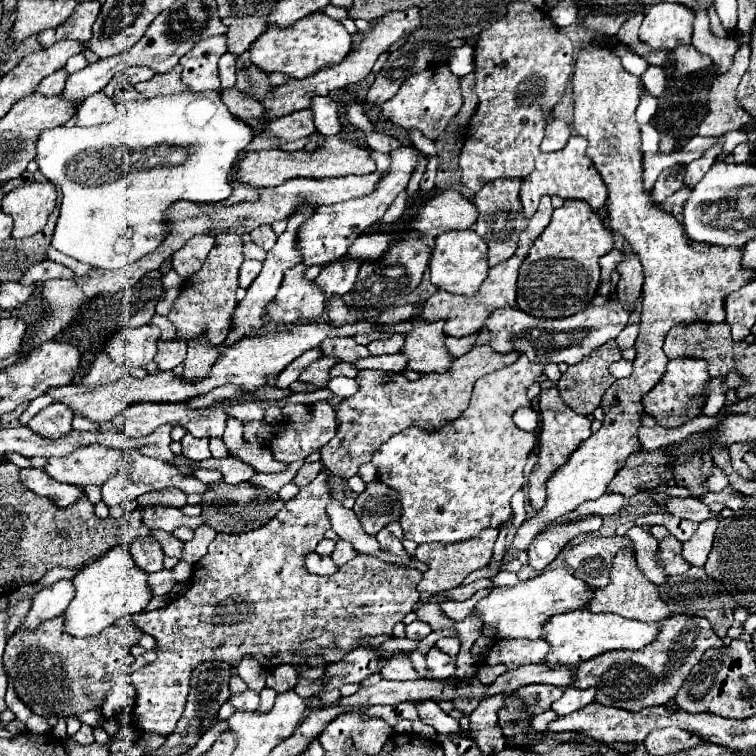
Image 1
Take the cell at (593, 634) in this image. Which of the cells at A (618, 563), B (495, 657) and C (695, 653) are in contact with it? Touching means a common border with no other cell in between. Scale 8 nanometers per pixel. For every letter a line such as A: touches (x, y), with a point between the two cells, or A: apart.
A: touches (621, 616)
B: touches (547, 648)
C: touches (620, 648)

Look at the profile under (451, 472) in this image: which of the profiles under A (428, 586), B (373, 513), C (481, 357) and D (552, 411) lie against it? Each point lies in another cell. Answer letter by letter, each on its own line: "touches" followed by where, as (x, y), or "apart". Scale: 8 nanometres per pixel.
A: touches (459, 542)
B: touches (395, 491)
C: touches (447, 422)
D: touches (537, 440)

